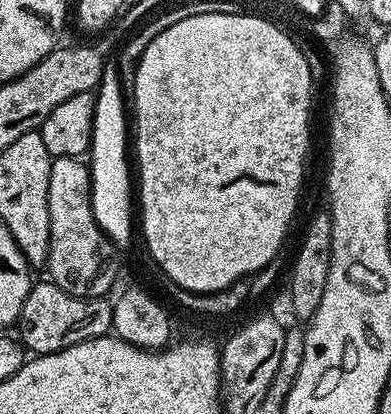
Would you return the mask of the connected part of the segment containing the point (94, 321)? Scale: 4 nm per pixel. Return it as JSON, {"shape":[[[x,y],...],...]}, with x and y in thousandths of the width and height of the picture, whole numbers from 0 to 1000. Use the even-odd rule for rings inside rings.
{"shape":[[[90,679],[41,780],[59,838],[79,857],[95,860],[153,850],[164,841],[184,841],[184,831],[279,809],[292,785],[292,744],[271,727],[269,717],[197,720],[164,705],[133,679]]]}

